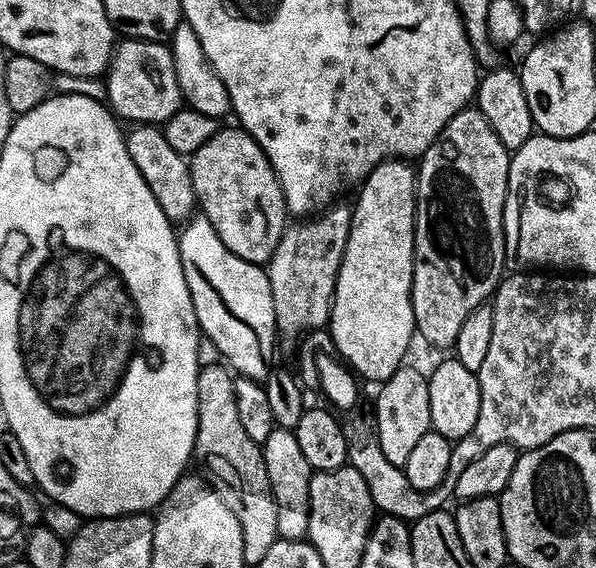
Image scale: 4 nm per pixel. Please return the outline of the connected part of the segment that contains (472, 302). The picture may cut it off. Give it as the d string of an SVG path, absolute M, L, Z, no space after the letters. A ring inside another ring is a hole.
M475 107L458 111L419 158L412 264L412 310L419 340L421 337L440 349L455 346L466 315L485 304L505 276L504 200L508 194L509 160L510 150L494 135L494 127L486 123L486 115Z

